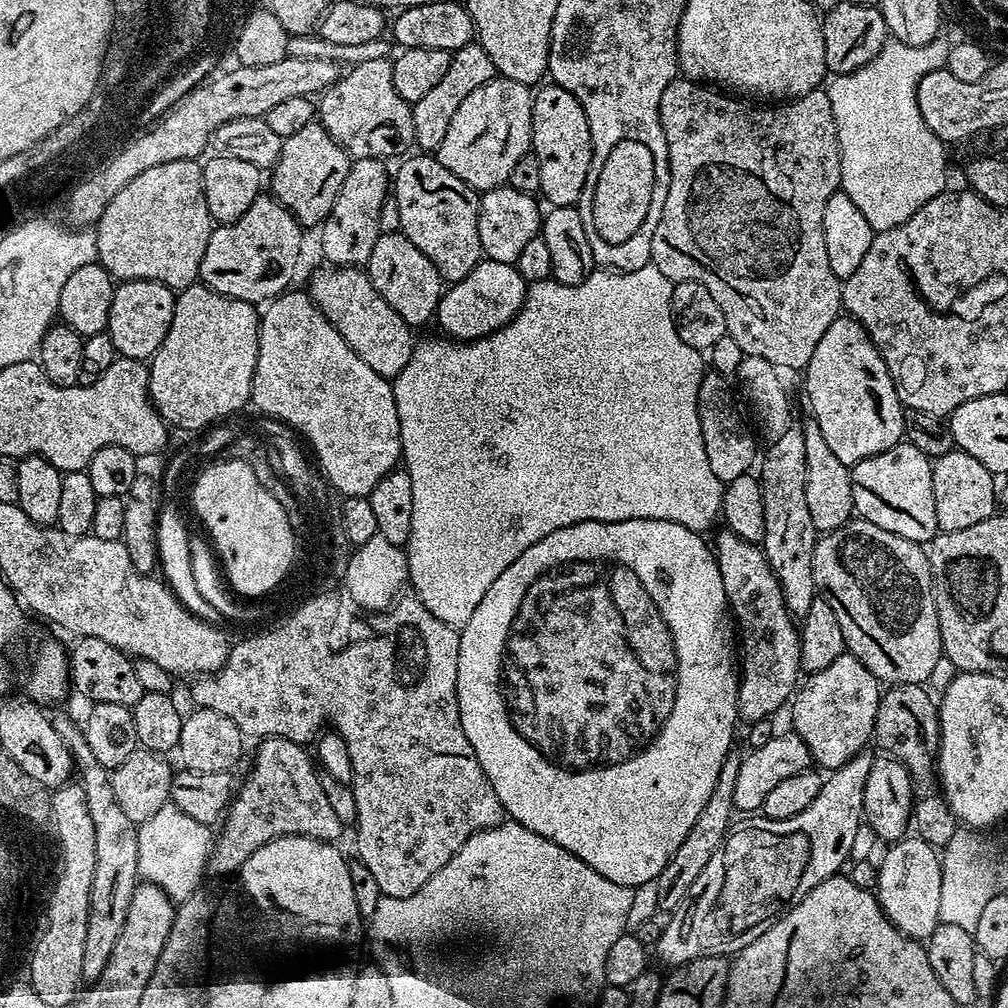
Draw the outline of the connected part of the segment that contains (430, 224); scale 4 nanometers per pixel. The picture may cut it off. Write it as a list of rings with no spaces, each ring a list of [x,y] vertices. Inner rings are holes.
[[[409,155],[403,161],[405,164],[394,172],[394,199],[398,206],[400,231],[406,238],[410,238],[410,242],[414,242],[414,246],[418,246],[418,250],[422,250],[422,254],[426,254],[426,258],[430,258],[430,262],[434,262],[434,266],[438,266],[438,274],[443,280],[461,280],[466,278],[466,274],[470,274],[470,270],[474,270],[474,266],[482,259],[478,238],[481,193],[462,182],[462,178],[450,174],[450,170],[446,170],[446,166],[442,166],[442,162],[438,162],[435,155],[415,155]]]

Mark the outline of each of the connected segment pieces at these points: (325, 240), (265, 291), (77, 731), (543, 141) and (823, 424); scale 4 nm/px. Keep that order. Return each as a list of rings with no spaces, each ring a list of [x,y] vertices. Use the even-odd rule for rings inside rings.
[[[374,158],[353,159],[350,174],[346,174],[346,182],[342,182],[330,214],[318,228],[320,248],[329,265],[338,268],[367,265],[370,250],[374,250],[374,242],[378,242],[381,233],[380,211],[390,196],[390,168],[388,172],[386,165],[384,160]]]
[[[256,196],[254,202],[250,202],[250,210],[246,210],[242,218],[213,227],[210,242],[206,242],[206,254],[202,254],[200,280],[218,294],[238,298],[247,304],[260,306],[271,302],[280,293],[289,291],[291,284],[288,283],[296,276],[296,263],[300,260],[300,247],[304,244],[303,234],[302,225],[292,217],[292,211],[282,206],[282,202],[278,202],[275,196]]]
[[[55,713],[52,725],[59,737],[66,742],[73,758],[75,771],[78,773],[80,789],[86,794],[86,810],[94,821],[94,850],[96,866],[94,882],[90,892],[90,910],[86,918],[86,943],[82,954],[82,981],[95,982],[106,970],[110,954],[122,935],[122,925],[126,922],[126,910],[130,910],[130,898],[140,880],[138,870],[138,825],[130,822],[114,798],[112,773],[102,766],[98,758],[91,753],[90,744],[86,742],[83,729],[66,714]],[[80,776],[80,777],[79,777]]]
[[[548,82],[539,91],[532,98],[530,149],[531,155],[538,158],[538,171],[542,173],[539,195],[545,196],[553,208],[579,205],[592,161],[590,122],[586,110],[582,110],[578,98],[574,98],[570,90],[562,90],[562,86]]]
[[[844,314],[834,322],[830,322],[830,330],[822,334],[822,339],[814,349],[814,358],[810,358],[802,376],[804,376],[804,392],[808,395],[809,406],[812,407],[811,415],[818,422],[818,430],[822,430],[822,438],[826,438],[830,451],[836,455],[838,462],[849,466],[857,464],[862,462],[862,458],[882,454],[882,450],[890,450],[890,446],[899,444],[905,439],[906,409],[898,398],[886,362],[868,336],[868,331],[851,316]]]

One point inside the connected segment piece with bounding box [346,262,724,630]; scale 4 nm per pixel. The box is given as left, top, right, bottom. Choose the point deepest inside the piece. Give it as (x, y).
(584, 407)

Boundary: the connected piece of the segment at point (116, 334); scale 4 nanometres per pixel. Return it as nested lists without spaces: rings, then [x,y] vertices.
[[[125,280],[117,283],[112,289],[110,318],[106,329],[117,353],[125,360],[151,361],[158,346],[162,346],[166,338],[166,330],[170,330],[175,305],[176,292],[162,282]]]

